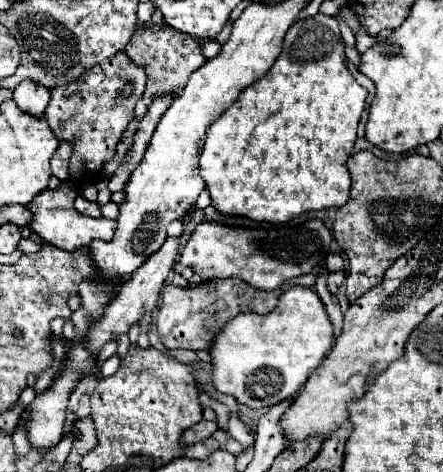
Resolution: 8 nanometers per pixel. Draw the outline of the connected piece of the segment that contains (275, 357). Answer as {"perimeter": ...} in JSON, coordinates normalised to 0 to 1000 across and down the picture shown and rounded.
{"perimeter":[[[664,606],[650,619],[641,619],[628,636],[628,648],[609,665],[542,665],[506,686],[506,695],[483,712],[474,725],[474,771],[479,771],[479,797],[483,818],[492,831],[528,839],[542,856],[591,869],[628,856],[632,847],[646,847],[650,839],[664,839],[695,797],[718,780],[718,771],[731,763],[736,746],[749,737],[749,682],[740,678],[736,653],[722,640],[718,623],[704,610]]]}

